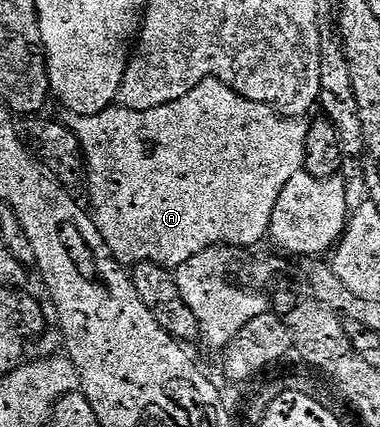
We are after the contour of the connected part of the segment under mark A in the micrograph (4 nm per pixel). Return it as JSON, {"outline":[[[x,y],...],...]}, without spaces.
{"outline":[[[217,78],[202,80],[193,90],[189,90],[186,96],[170,104],[162,104],[158,108],[149,110],[109,108],[97,114],[76,116],[71,120],[73,122],[70,122],[70,129],[80,147],[86,174],[88,170],[88,182],[92,185],[92,198],[96,201],[96,214],[94,213],[96,230],[107,246],[108,253],[121,264],[149,262],[175,268],[190,260],[190,256],[209,250],[211,246],[237,248],[236,246],[258,245],[260,241],[265,241],[268,219],[272,217],[276,197],[282,192],[286,180],[290,180],[290,176],[301,173],[304,165],[304,140],[307,132],[305,123],[300,118],[282,118],[270,107],[238,96],[238,92],[234,92]]]}

